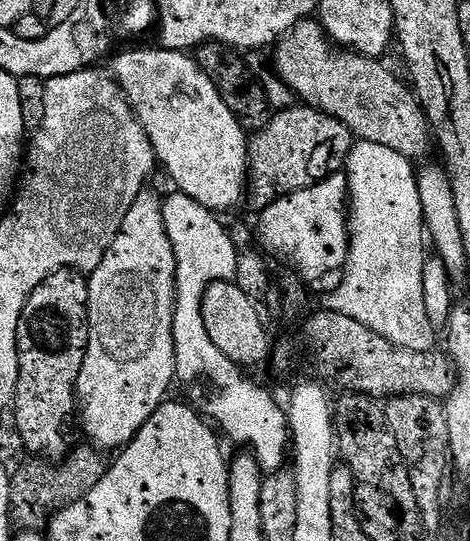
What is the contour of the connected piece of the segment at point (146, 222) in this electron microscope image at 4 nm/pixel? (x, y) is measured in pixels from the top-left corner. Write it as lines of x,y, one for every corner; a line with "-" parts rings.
148,188
143,191
137,200
133,200
133,208
129,208
129,216
121,224
113,244
105,252
101,264
96,270
90,271
87,287
89,288
89,304
87,305
87,315
89,316
89,344
85,352
85,364
79,373
79,379
75,385
75,396
77,399
77,418
83,421
83,430
88,434
90,441
96,447
104,451
118,451
137,436
137,432
157,412
157,408
162,406
168,397
167,389
171,386
171,381
176,381
175,372
175,249
171,243
171,237
167,231
167,221
163,215
163,198
155,195
154,189

